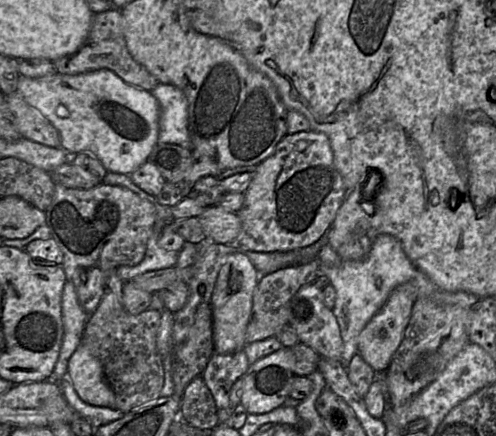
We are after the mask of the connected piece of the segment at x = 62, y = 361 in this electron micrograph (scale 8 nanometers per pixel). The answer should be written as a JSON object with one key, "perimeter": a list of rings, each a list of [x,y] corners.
{"perimeter":[[[67,280],[62,293],[64,335],[51,380],[58,382],[61,379],[68,378],[69,360],[82,341],[89,316],[78,301],[74,285]]]}

